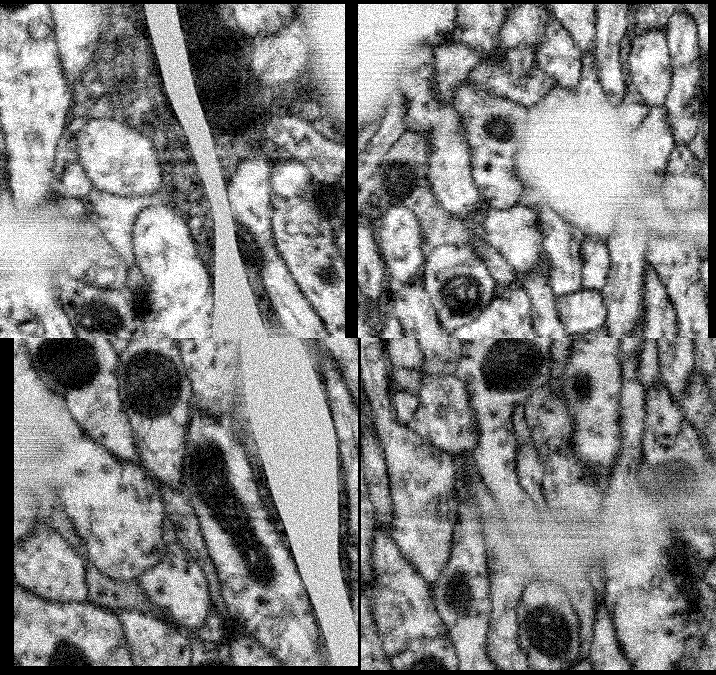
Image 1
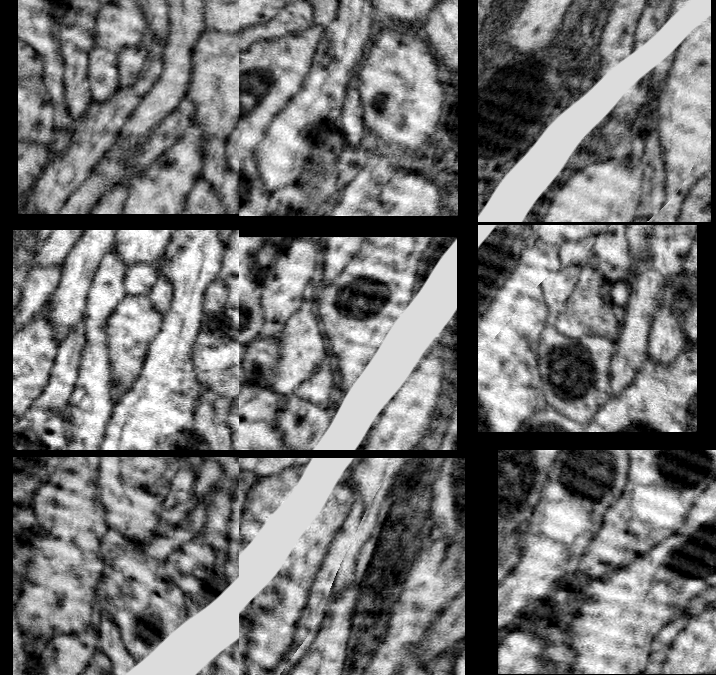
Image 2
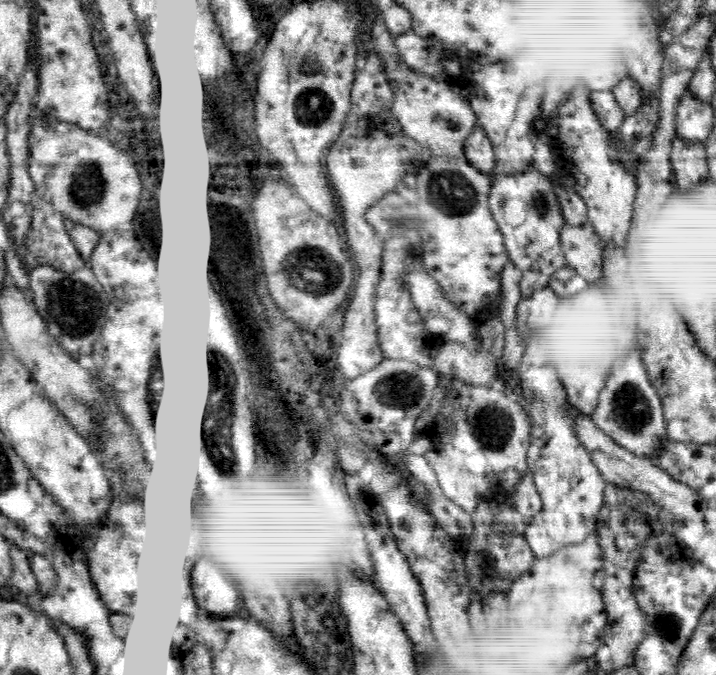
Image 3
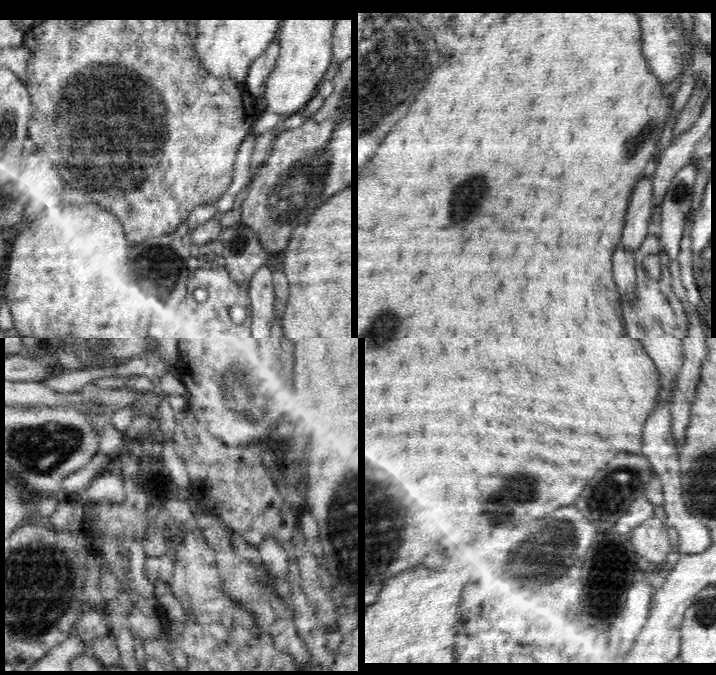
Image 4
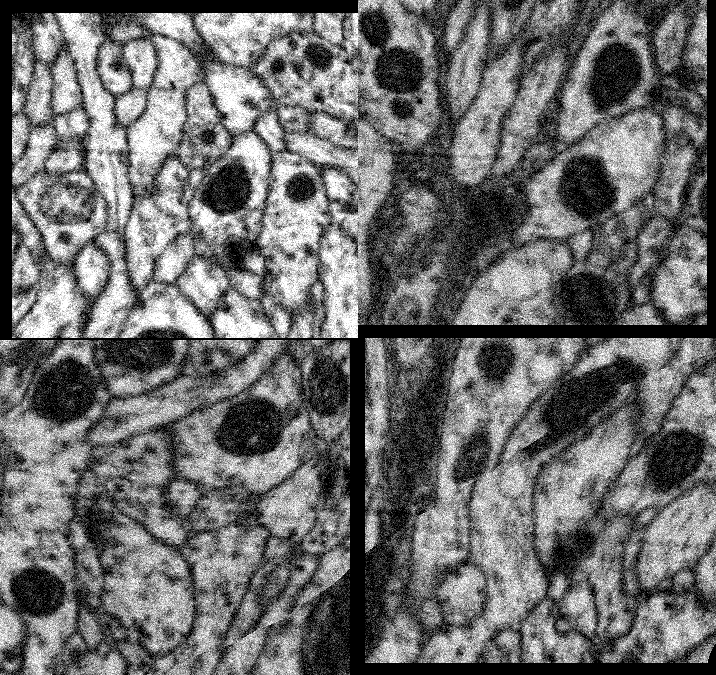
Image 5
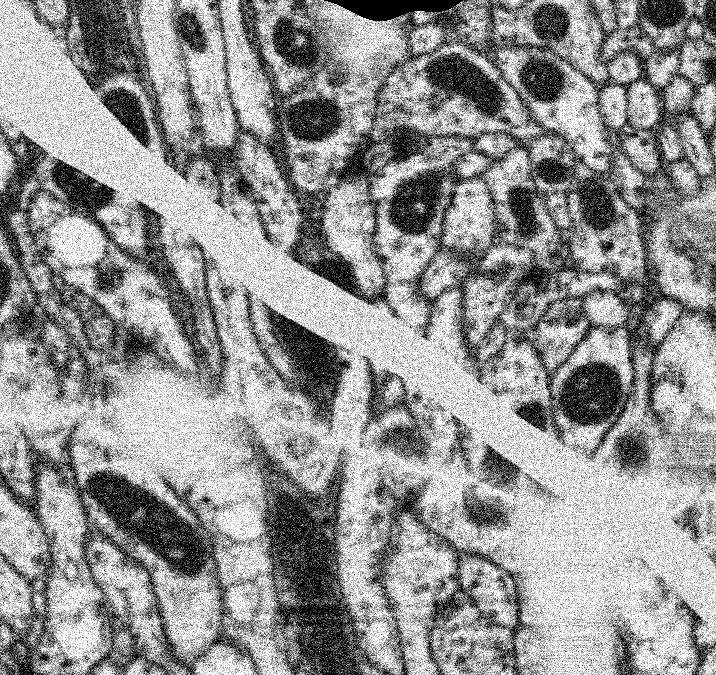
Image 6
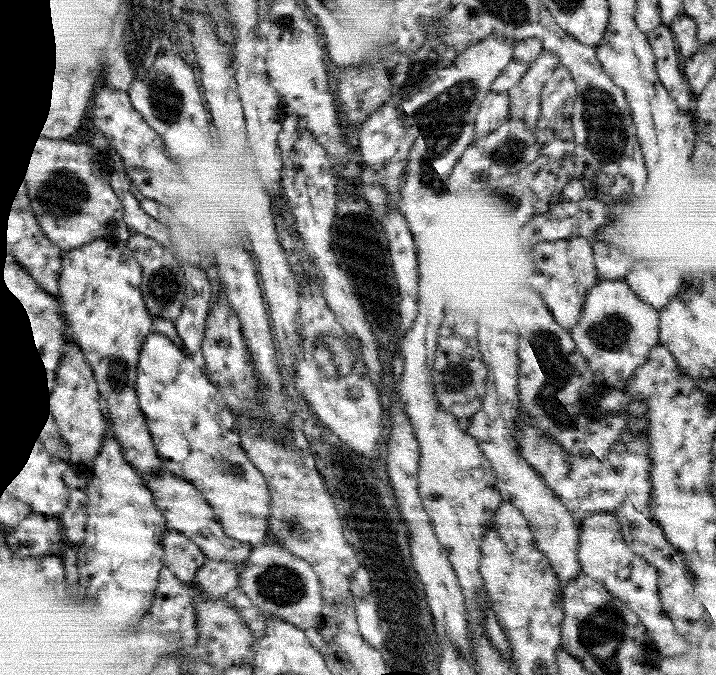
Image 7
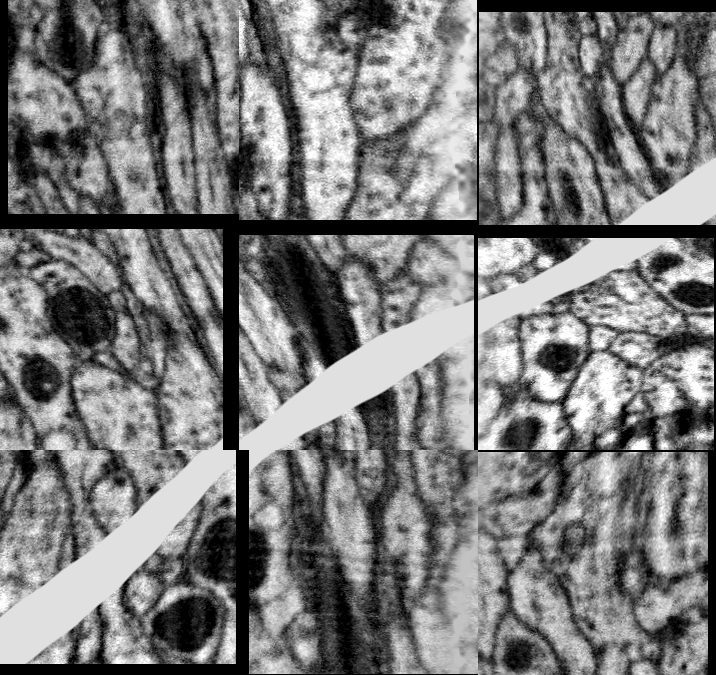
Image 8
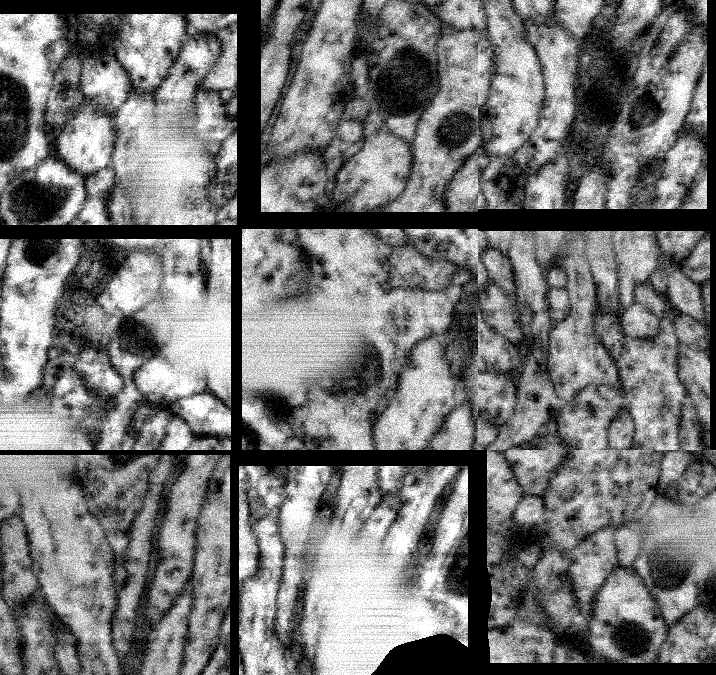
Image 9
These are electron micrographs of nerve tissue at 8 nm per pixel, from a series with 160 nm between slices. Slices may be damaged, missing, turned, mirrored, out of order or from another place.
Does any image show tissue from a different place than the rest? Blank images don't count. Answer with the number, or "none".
4

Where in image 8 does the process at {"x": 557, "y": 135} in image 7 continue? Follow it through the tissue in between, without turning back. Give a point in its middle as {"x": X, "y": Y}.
{"x": 509, "y": 181}

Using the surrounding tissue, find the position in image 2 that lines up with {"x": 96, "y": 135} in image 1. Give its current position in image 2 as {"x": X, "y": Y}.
{"x": 624, "y": 171}

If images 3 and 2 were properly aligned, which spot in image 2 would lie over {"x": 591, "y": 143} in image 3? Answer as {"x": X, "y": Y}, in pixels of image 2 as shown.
{"x": 128, "y": 118}

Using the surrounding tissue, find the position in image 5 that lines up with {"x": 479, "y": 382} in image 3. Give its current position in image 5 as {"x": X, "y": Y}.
{"x": 273, "y": 378}

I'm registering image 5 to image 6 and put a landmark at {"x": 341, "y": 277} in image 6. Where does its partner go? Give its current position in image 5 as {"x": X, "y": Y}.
{"x": 379, "y": 214}

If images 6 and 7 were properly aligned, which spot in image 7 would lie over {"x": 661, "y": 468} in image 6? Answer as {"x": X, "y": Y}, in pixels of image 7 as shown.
{"x": 686, "y": 393}

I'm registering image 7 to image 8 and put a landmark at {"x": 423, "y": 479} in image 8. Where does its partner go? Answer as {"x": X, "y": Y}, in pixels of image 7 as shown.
{"x": 450, "y": 434}

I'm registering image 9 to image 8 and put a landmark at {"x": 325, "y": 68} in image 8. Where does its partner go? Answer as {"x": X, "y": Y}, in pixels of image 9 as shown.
{"x": 134, "y": 552}

